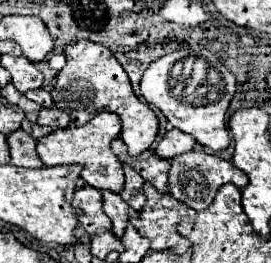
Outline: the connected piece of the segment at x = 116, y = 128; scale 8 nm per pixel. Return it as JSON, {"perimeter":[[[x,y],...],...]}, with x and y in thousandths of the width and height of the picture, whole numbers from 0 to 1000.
{"perimeter":[[[402,422],[358,430],[336,460],[292,483],[240,483],[210,490],[137,536],[137,589],[151,597],[159,627],[203,635],[203,627],[247,627],[247,620],[292,620],[306,627],[306,681],[321,703],[358,719],[402,719],[424,734],[446,734],[454,711],[454,627],[410,574],[410,529],[439,521],[446,498],[446,452]]]}

